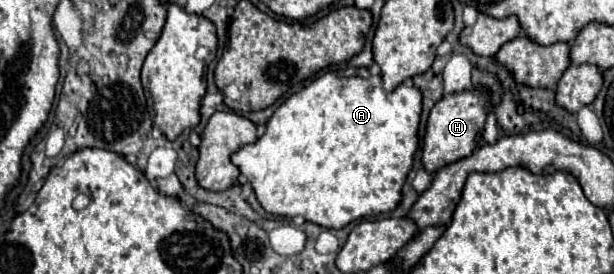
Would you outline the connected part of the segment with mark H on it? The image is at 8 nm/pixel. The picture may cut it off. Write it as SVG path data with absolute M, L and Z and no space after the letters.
M478 89L446 95L442 97L442 101L438 101L438 105L434 105L426 123L426 135L422 145L422 167L428 173L434 173L462 157L468 157L478 147L478 143L482 141L482 127L488 115L484 105L486 97Z

